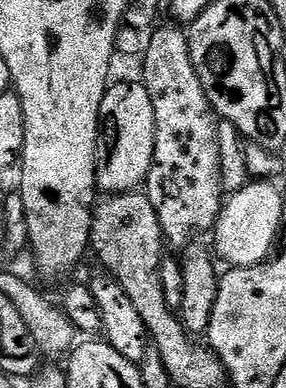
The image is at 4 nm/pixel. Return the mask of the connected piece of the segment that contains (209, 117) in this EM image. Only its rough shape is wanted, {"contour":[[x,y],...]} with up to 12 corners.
{"contour":[[158,26],[141,75],[155,109],[143,187],[164,242],[223,206],[218,116],[188,34]]}

